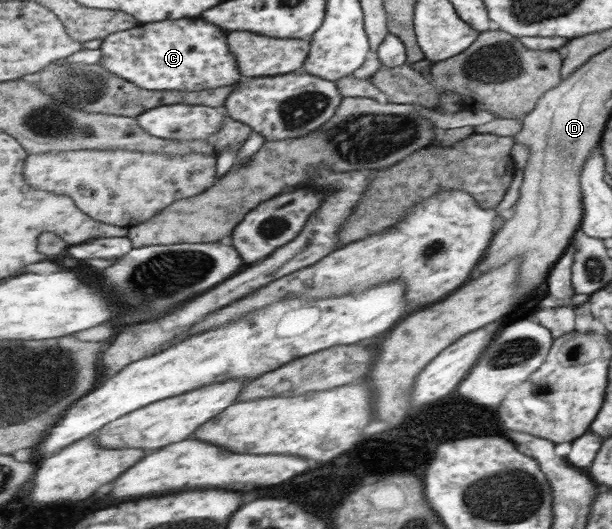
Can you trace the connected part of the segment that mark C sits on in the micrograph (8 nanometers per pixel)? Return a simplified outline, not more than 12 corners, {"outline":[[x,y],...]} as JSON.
{"outline":[[203,18],[110,34],[101,66],[147,90],[242,78],[227,32]]}

